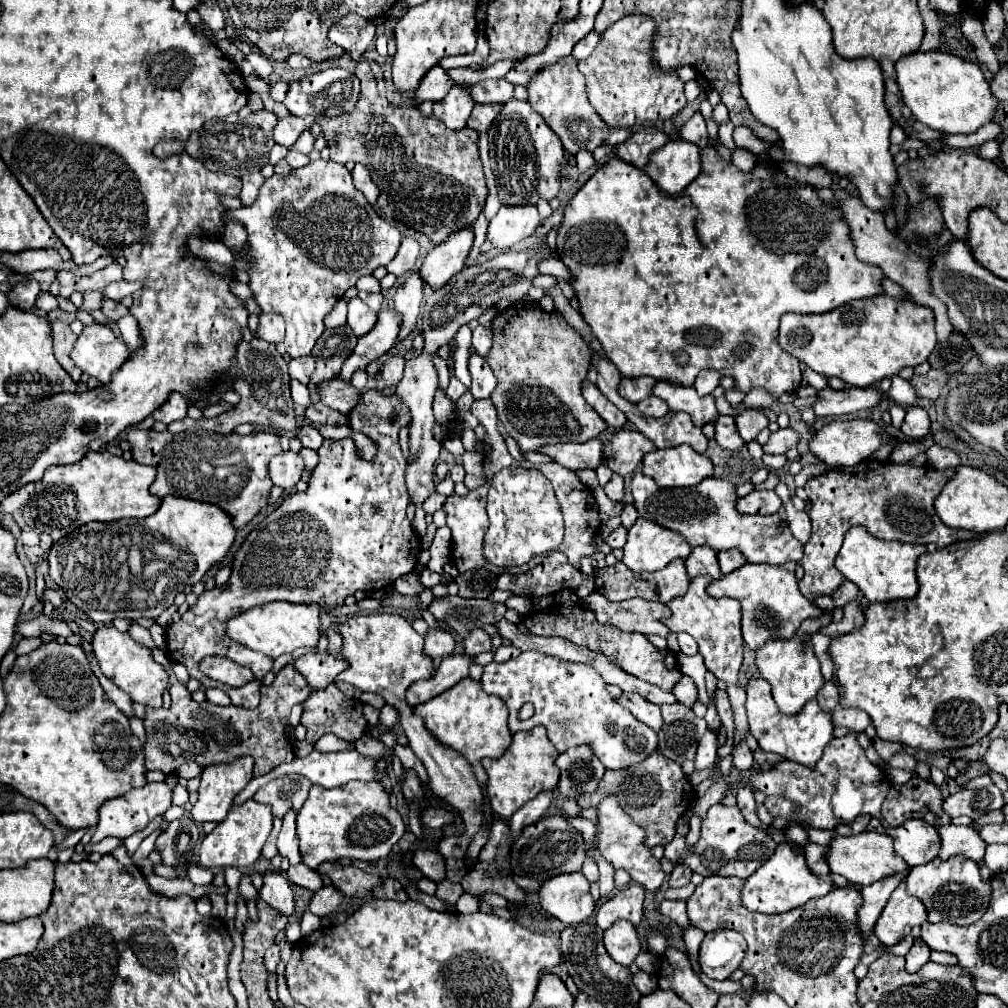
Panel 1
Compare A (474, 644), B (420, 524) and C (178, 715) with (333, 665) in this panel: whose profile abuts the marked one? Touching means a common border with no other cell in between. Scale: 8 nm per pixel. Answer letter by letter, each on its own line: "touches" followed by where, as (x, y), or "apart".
A: apart
B: apart
C: touches (302, 675)

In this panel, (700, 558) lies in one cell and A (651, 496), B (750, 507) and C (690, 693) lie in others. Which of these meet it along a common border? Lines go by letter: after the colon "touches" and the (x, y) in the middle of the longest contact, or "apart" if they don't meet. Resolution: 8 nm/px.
A: touches (706, 545)
B: apart
C: apart

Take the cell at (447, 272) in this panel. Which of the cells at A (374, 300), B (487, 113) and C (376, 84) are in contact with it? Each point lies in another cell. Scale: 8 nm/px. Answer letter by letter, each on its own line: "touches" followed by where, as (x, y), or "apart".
A: apart
B: apart
C: touches (452, 233)

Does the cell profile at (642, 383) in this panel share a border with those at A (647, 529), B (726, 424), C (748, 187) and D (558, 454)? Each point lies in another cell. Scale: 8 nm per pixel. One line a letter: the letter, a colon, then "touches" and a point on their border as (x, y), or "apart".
A: apart
B: apart
C: touches (640, 376)
D: apart

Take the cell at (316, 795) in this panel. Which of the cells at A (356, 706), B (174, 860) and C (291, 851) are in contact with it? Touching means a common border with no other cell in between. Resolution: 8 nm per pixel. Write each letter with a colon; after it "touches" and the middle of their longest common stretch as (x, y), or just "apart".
A: apart
B: apart
C: touches (297, 839)

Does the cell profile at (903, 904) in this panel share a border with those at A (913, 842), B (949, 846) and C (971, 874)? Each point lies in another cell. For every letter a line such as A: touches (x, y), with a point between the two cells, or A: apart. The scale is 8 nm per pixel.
A: apart
B: apart
C: touches (916, 898)

